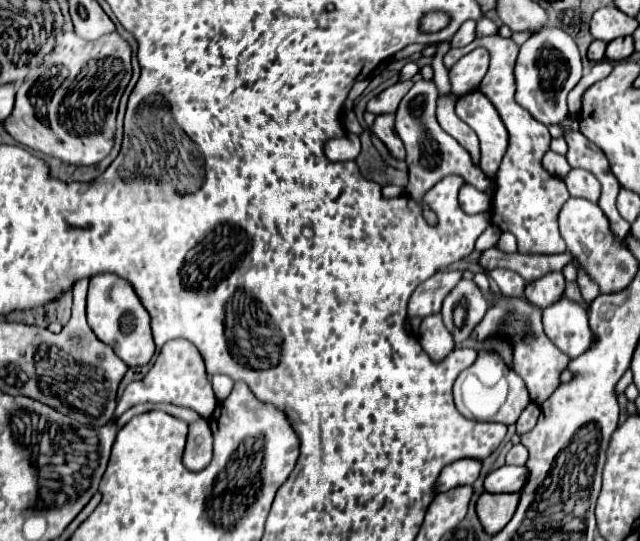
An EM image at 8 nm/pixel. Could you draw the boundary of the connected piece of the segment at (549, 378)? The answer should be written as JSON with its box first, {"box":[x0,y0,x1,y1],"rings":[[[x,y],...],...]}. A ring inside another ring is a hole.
{"box":[472,298,570,404],"rings":[[[522,298],[500,300],[496,306],[492,306],[486,312],[482,322],[472,330],[472,334],[476,334],[478,340],[484,340],[492,334],[502,334],[502,336],[512,338],[514,342],[514,368],[512,370],[526,382],[530,398],[536,404],[542,404],[554,392],[554,388],[560,384],[560,372],[566,370],[570,362],[570,358],[562,354],[544,334],[542,310],[534,308],[528,300],[522,300]]]}

